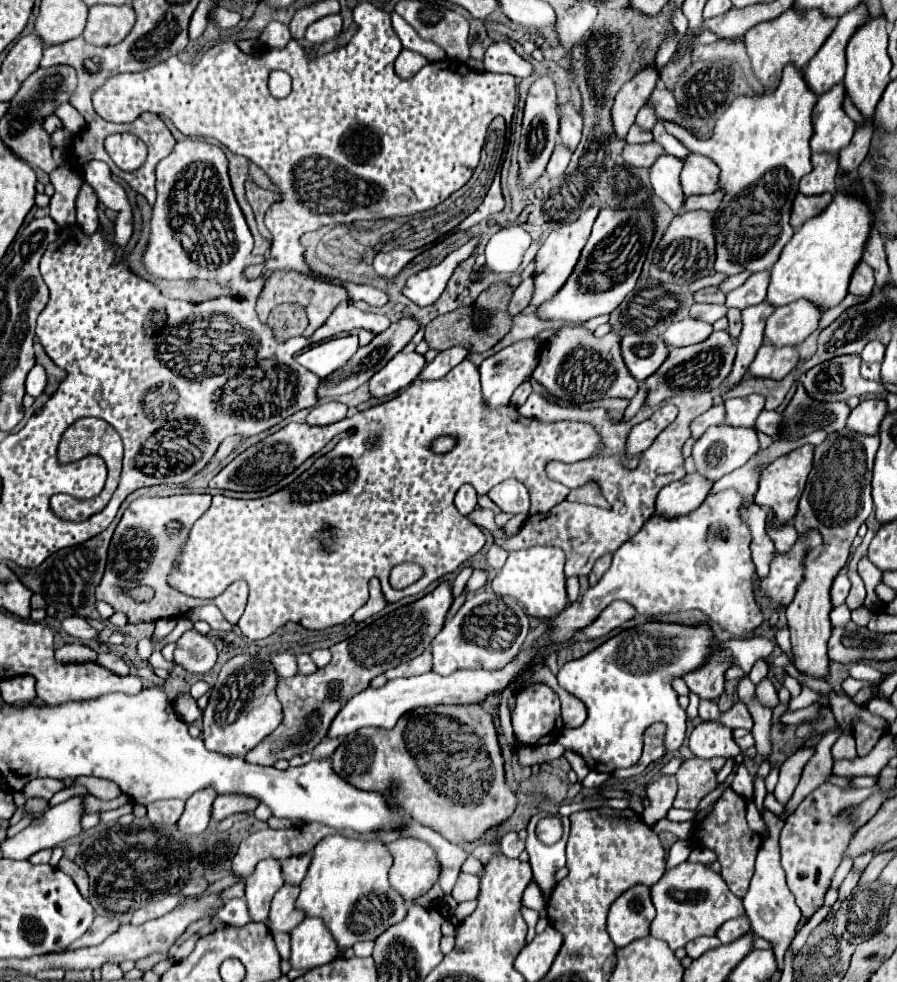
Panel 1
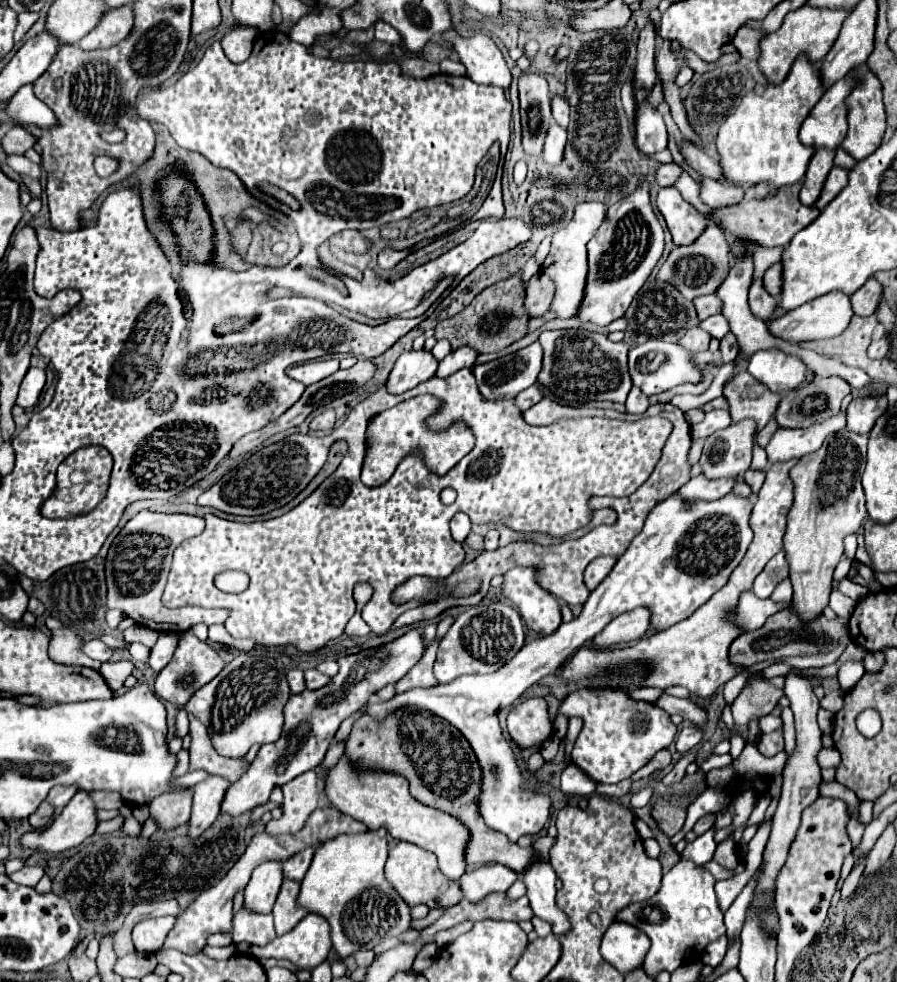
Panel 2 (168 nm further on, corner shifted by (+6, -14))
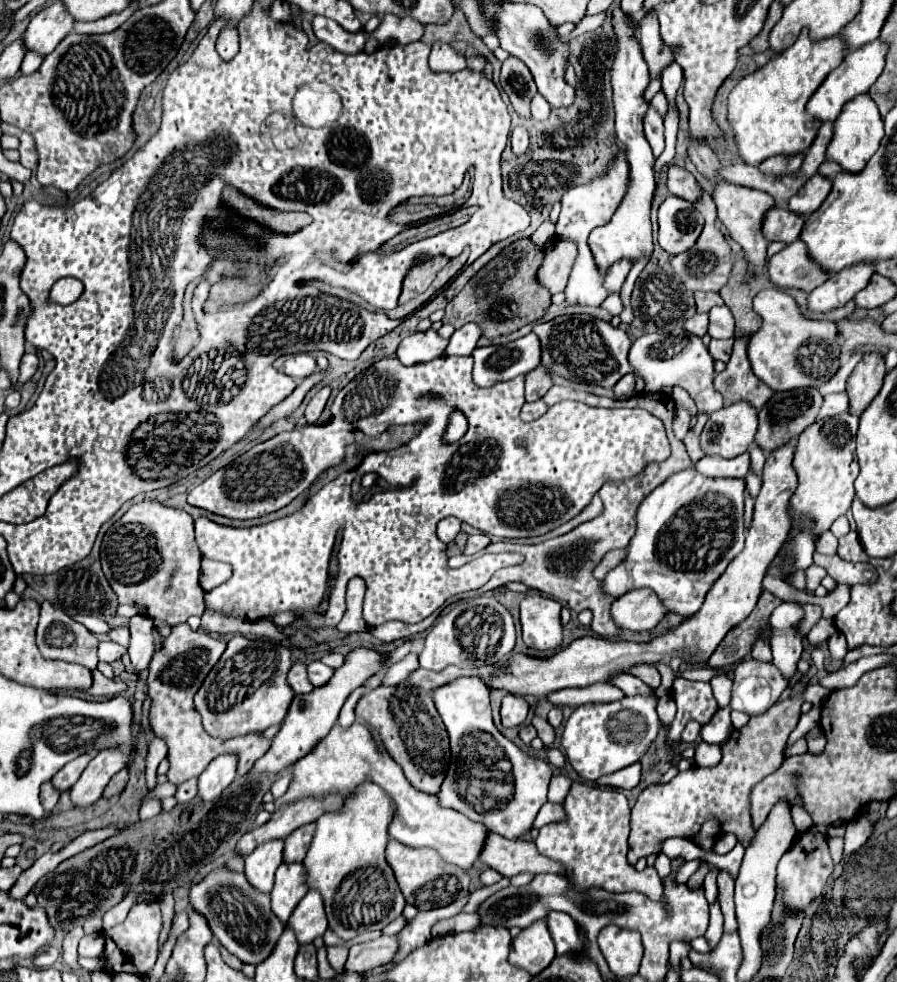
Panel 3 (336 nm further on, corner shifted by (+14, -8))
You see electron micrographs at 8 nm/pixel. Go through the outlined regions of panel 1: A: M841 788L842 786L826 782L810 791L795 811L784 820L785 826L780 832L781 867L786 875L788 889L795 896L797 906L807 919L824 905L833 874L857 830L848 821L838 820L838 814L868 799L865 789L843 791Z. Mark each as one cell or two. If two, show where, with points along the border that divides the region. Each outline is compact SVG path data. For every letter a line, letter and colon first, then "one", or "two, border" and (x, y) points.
A: one

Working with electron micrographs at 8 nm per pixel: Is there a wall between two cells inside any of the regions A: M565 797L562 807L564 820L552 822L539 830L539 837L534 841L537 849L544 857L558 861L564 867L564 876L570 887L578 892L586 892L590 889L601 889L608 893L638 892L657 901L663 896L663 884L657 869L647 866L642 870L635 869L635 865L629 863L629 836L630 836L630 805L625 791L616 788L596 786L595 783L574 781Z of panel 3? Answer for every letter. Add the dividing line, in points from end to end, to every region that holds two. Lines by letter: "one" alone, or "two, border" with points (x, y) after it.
A: one

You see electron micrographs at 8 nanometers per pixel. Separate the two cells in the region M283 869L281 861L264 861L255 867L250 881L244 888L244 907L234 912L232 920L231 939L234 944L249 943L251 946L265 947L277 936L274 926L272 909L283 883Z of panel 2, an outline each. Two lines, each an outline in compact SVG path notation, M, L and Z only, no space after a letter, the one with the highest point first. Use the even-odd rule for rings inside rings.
M264 861L255 867L244 888L244 907L254 912L272 912L283 883L281 861Z
M246 907L234 912L230 934L234 944L249 943L256 947L265 947L278 937L272 912L263 914Z

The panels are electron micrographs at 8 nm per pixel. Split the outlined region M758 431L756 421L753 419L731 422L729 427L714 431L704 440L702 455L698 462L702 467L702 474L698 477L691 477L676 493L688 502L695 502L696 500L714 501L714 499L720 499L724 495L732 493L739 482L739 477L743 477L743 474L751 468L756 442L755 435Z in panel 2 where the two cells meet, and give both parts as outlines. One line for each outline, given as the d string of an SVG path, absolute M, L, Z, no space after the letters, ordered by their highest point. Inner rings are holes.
M742 419L714 431L704 440L699 465L708 479L743 477L751 468L757 430L756 421Z
M700 474L698 477L691 477L676 493L688 502L695 502L696 500L714 501L714 499L720 499L724 495L732 493L738 482L738 476L708 479L706 475Z

